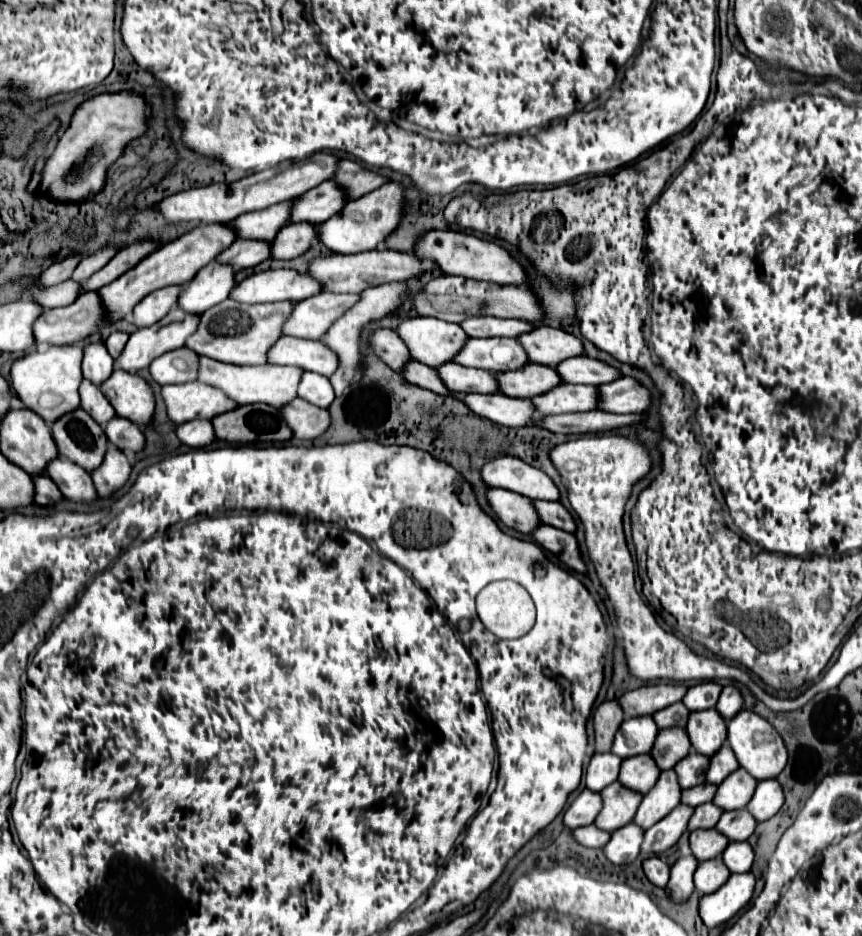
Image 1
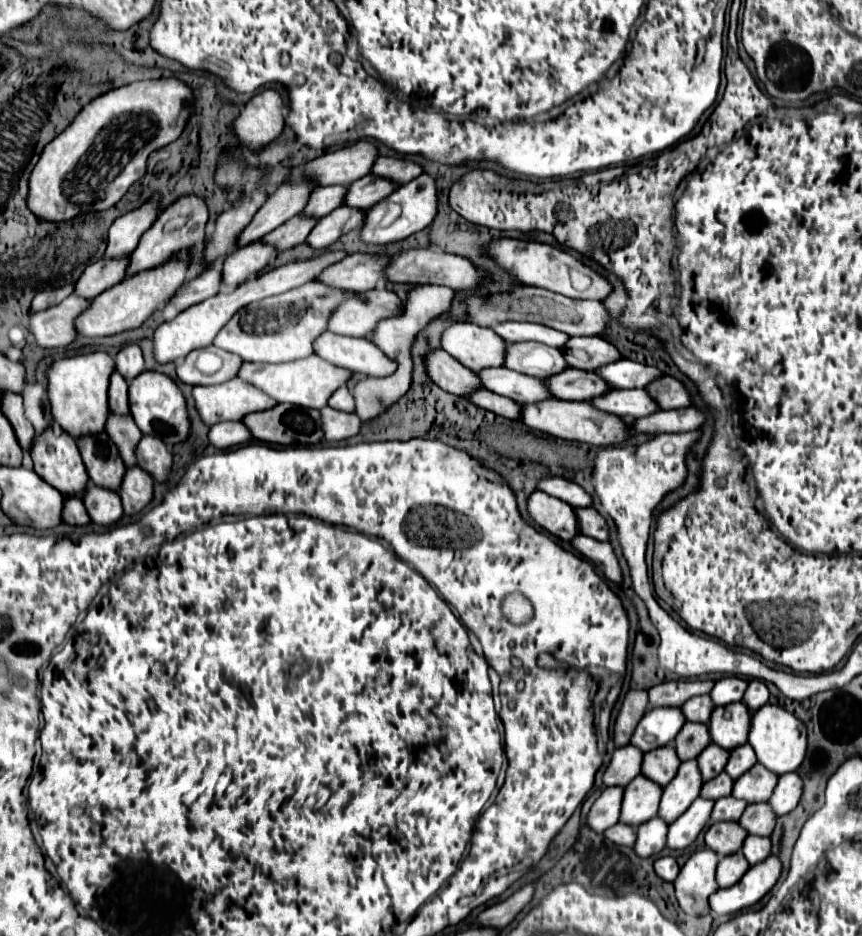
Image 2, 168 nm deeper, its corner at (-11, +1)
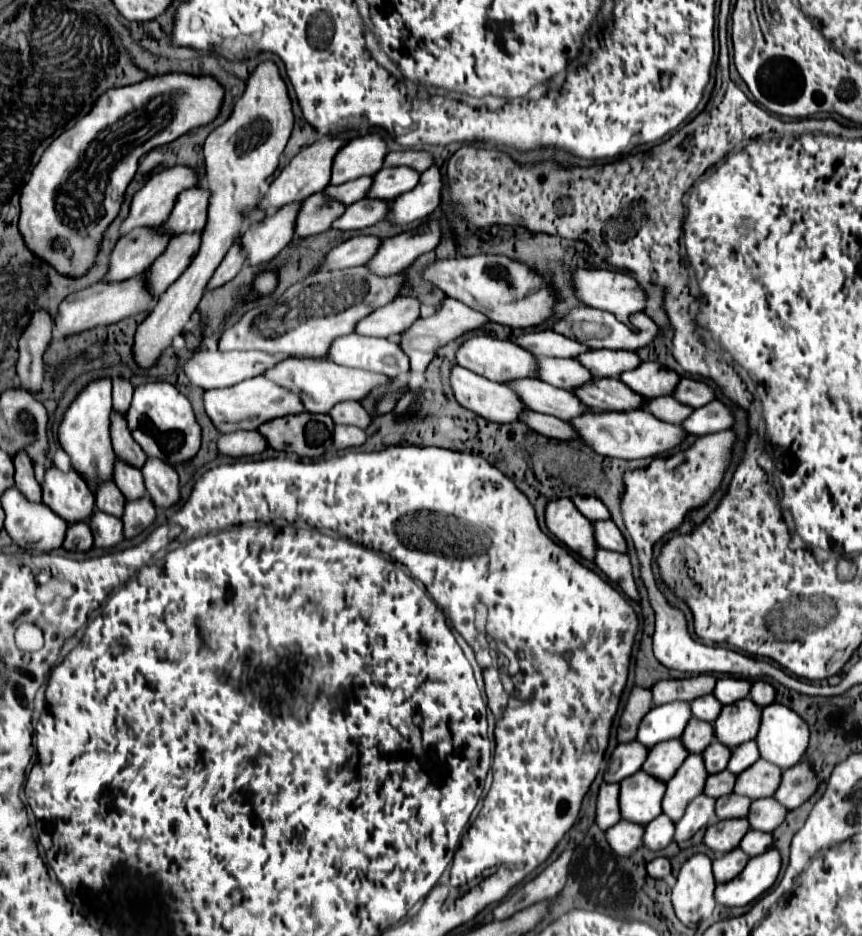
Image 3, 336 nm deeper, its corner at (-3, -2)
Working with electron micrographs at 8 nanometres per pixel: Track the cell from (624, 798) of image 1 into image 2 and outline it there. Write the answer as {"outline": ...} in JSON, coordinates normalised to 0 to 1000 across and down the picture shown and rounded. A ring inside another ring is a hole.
{"outline":[[[745,828],[735,830],[724,841],[719,879],[740,884],[747,877],[761,873],[766,849],[768,849],[768,841],[761,841],[761,837],[756,837],[754,832],[747,832]]]}

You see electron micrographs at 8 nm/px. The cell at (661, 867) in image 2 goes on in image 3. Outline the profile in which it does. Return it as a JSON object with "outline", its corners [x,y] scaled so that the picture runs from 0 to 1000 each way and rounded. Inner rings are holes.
{"outline":[[[770,915],[759,917],[756,921],[752,921],[752,934],[756,938],[773,938],[777,934],[777,919]]]}

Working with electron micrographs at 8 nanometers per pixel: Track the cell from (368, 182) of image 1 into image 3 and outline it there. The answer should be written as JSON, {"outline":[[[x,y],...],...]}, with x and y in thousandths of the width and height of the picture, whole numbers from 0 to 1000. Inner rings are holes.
{"outline":[[[466,160],[466,162],[452,162],[445,171],[445,177],[476,177],[485,184],[497,182],[503,175],[501,167],[492,160]]]}

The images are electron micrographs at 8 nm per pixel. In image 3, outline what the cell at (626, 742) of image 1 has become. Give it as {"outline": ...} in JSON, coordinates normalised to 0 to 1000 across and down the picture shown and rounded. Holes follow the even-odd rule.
{"outline":[[[777,750],[775,754],[759,754],[747,765],[738,791],[756,799],[763,793],[789,788],[800,767],[803,759],[798,750]]]}

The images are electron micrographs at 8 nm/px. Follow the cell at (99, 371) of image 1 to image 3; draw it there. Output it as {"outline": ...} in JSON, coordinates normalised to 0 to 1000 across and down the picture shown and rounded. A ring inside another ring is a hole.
{"outline":[[[130,440],[128,462],[130,462],[130,476],[132,476],[135,487],[155,500],[165,500],[169,496],[169,485],[155,472],[155,468],[151,466],[151,459],[146,455],[146,449],[137,440]]]}

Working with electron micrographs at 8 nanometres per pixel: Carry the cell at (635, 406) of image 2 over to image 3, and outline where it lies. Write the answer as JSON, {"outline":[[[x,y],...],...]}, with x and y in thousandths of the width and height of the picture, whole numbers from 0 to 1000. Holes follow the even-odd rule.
{"outline":[[[782,423],[756,425],[756,427],[749,429],[747,438],[756,440],[761,447],[766,447],[768,451],[777,451],[777,453],[789,453],[805,440],[803,434],[796,434],[796,432],[787,429]]]}

